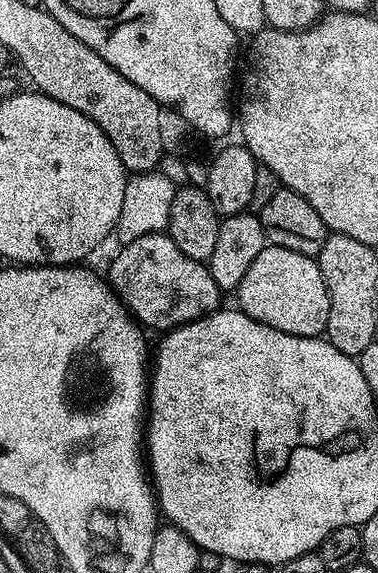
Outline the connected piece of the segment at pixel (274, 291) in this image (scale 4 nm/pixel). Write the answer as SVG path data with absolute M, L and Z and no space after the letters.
M265 245L264 250L258 252L254 264L250 264L246 276L242 276L242 284L234 291L234 298L240 301L237 302L239 309L246 316L290 336L319 338L328 329L330 296L322 280L319 261L310 254Z

